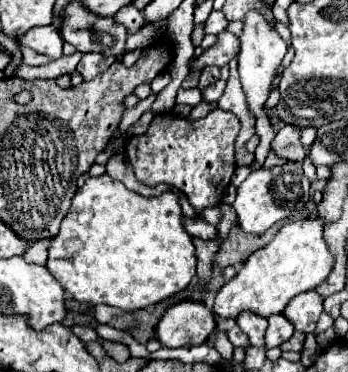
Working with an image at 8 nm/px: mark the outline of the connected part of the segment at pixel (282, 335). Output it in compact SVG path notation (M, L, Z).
M284 314L270 316L268 318L268 330L266 330L266 348L280 346L294 334L294 326L286 320Z

